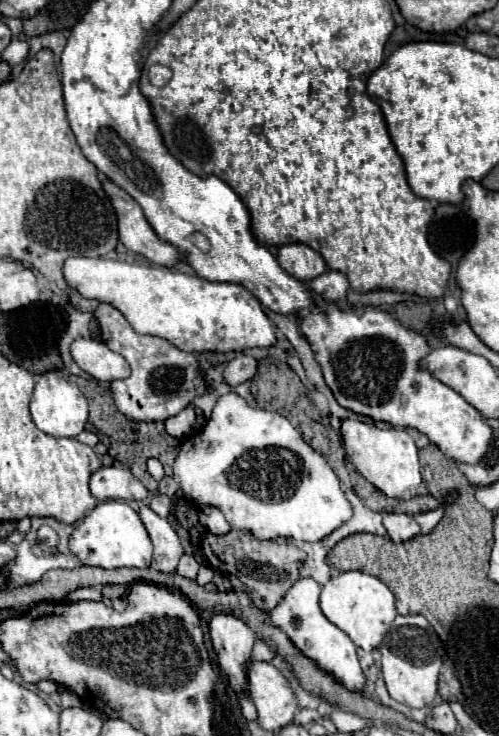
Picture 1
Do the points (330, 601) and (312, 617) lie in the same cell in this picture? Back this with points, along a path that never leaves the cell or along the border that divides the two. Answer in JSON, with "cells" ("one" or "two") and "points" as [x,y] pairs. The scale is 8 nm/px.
{"cells":"two","points":[[322,585],[320,607],[323,614],[325,614],[327,620],[330,620],[335,626],[343,630],[356,646]]}

